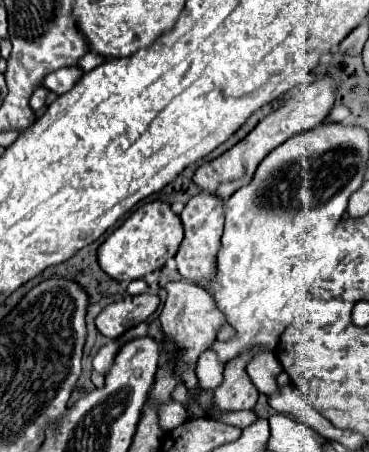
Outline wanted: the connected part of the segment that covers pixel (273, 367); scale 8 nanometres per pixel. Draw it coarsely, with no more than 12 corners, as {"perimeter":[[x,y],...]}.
{"perimeter":[[257,353],[249,365],[257,391],[277,393],[279,359],[271,353]]}

